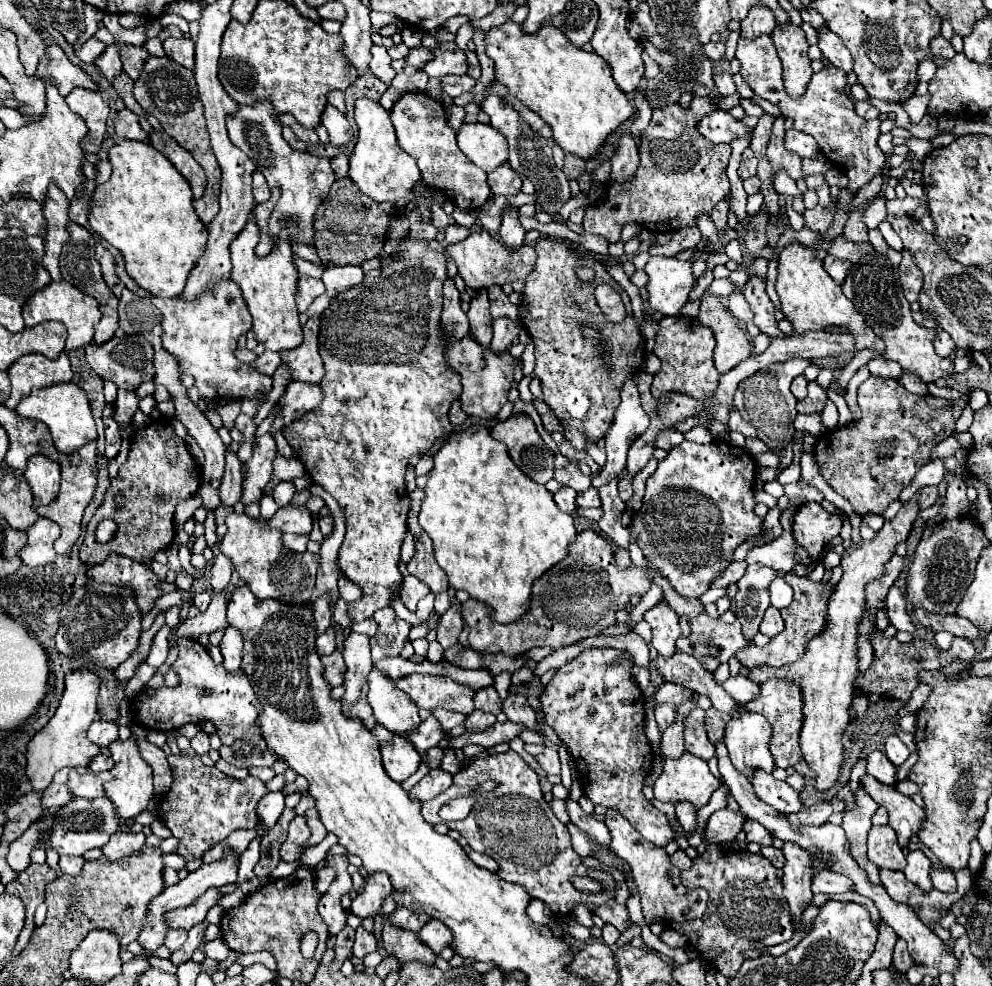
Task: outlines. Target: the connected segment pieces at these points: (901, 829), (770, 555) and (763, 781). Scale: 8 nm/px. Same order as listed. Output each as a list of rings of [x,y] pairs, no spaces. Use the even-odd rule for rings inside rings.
[[[865,773],[861,777],[863,789],[873,797],[873,801],[889,811],[889,825],[895,829],[899,845],[909,845],[911,837],[919,831],[921,825],[921,807],[913,803],[911,797],[901,795],[895,785],[885,785],[873,775]]]
[[[783,533],[773,543],[753,547],[745,557],[747,565],[761,563],[761,565],[767,565],[767,567],[771,567],[775,571],[783,571],[783,573],[793,571],[793,563],[797,563],[797,559],[805,559],[805,555],[801,555],[801,547],[797,547],[797,543],[793,543],[791,533],[789,535]]]
[[[763,769],[753,771],[753,789],[759,799],[769,803],[773,809],[777,809],[783,815],[797,813],[803,805],[799,799],[799,793],[789,787],[785,781],[775,779],[771,773],[765,773]]]

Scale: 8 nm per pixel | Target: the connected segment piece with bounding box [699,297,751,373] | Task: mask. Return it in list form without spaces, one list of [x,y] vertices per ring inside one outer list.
[[[709,297],[699,309],[701,325],[709,327],[715,335],[715,367],[719,373],[733,369],[741,359],[751,355],[751,343],[739,323],[729,315],[725,303],[719,297]]]

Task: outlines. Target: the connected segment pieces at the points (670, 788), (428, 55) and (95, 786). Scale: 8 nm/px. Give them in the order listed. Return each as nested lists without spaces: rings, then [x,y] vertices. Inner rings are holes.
[[[683,751],[679,759],[663,757],[663,773],[657,777],[653,791],[659,801],[691,801],[701,809],[719,785],[721,783],[711,775],[707,761]]]
[[[415,47],[415,49],[411,49],[409,55],[405,57],[405,61],[407,61],[409,65],[417,67],[417,69],[423,69],[423,67],[429,63],[429,59],[433,59],[433,53],[431,53],[429,49],[425,49],[425,47]]]
[[[71,771],[69,773],[69,781],[67,785],[71,787],[71,793],[75,797],[85,797],[85,799],[95,799],[95,797],[103,797],[105,795],[105,783],[113,779],[111,771],[103,771],[103,773],[79,773],[79,771]]]

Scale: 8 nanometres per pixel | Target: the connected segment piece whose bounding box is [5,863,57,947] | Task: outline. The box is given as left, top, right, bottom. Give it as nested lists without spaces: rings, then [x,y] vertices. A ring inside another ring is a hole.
[[[31,863],[25,871],[19,873],[19,877],[13,883],[9,883],[5,887],[7,893],[15,893],[25,903],[26,918],[20,933],[23,934],[25,947],[36,927],[34,913],[37,905],[45,900],[45,888],[53,879],[57,879],[57,871],[53,871],[47,863],[43,863],[43,865]]]

